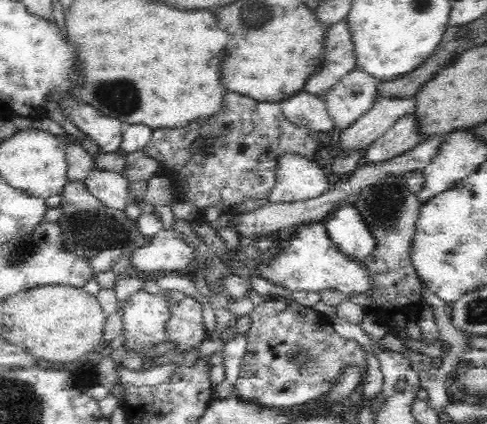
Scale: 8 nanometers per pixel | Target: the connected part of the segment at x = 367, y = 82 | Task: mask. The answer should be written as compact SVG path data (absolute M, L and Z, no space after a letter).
M359 69L348 72L334 83L324 96L327 114L334 127L346 129L373 106L379 82Z

